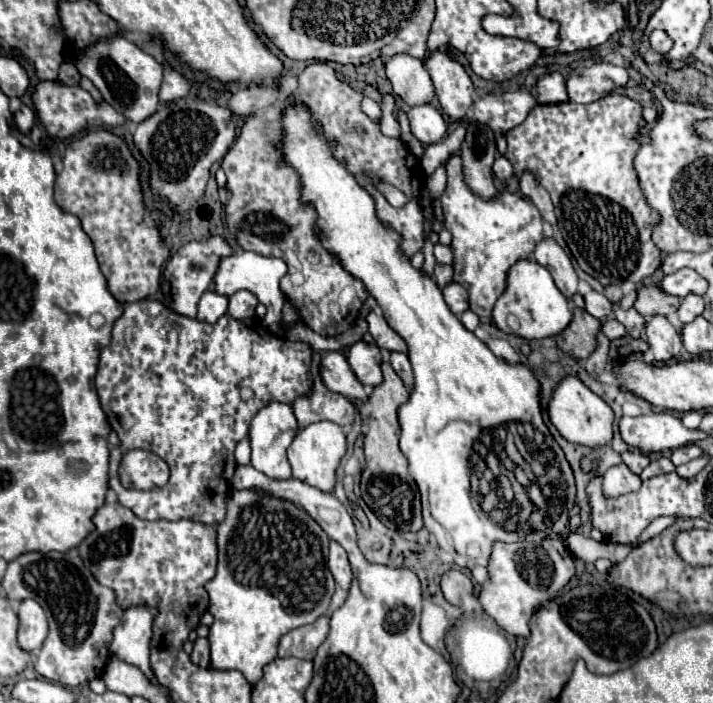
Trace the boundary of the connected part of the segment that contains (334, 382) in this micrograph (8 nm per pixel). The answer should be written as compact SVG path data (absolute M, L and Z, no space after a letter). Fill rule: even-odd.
M340 351L320 353L320 377L326 389L348 397L350 401L366 401L368 391L354 377L346 357Z

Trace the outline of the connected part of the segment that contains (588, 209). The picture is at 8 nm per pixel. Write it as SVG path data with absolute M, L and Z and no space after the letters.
M612 93L590 105L576 105L570 101L536 105L524 123L506 133L508 149L504 157L514 165L516 173L526 169L534 171L538 181L552 197L560 231L574 259L602 285L614 285L622 281L642 283L662 263L662 251L652 241L652 231L660 217L654 213L654 209L650 209L634 169L634 157L640 149L640 143L634 137L644 125L646 121L642 119L642 105L626 95Z

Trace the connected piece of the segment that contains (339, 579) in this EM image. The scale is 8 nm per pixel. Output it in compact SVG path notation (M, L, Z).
M330 541L328 569L330 569L330 573L332 573L334 579L336 579L336 583L338 583L342 589L348 589L348 587L350 587L352 571L350 571L348 555L346 555L346 551L344 551L336 541Z

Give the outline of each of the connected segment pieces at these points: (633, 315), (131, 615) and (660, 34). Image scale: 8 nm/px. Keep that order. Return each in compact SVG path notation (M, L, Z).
M614 303L614 317L626 327L626 331L628 331L628 335L632 335L634 339L638 339L638 337L644 337L644 327L646 327L646 319L634 309L634 307L630 307L630 309L622 309L618 303Z
M136 605L124 611L124 619L114 629L114 641L110 645L110 653L118 659L136 665L146 677L154 679L150 669L150 639L152 639L152 623L158 611L150 605Z
M654 30L649 40L651 46L654 47L654 51L658 51L658 53L666 53L673 45L670 37L662 30Z

